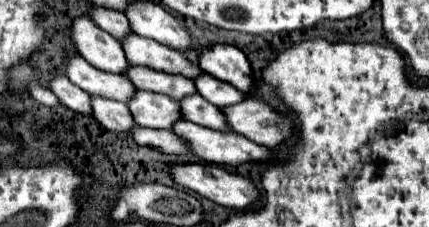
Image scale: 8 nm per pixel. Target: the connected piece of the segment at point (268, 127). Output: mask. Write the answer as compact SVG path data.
M254 98L222 108L222 114L232 132L268 148L278 148L286 138L290 138L294 128L292 120L282 118L266 102Z

